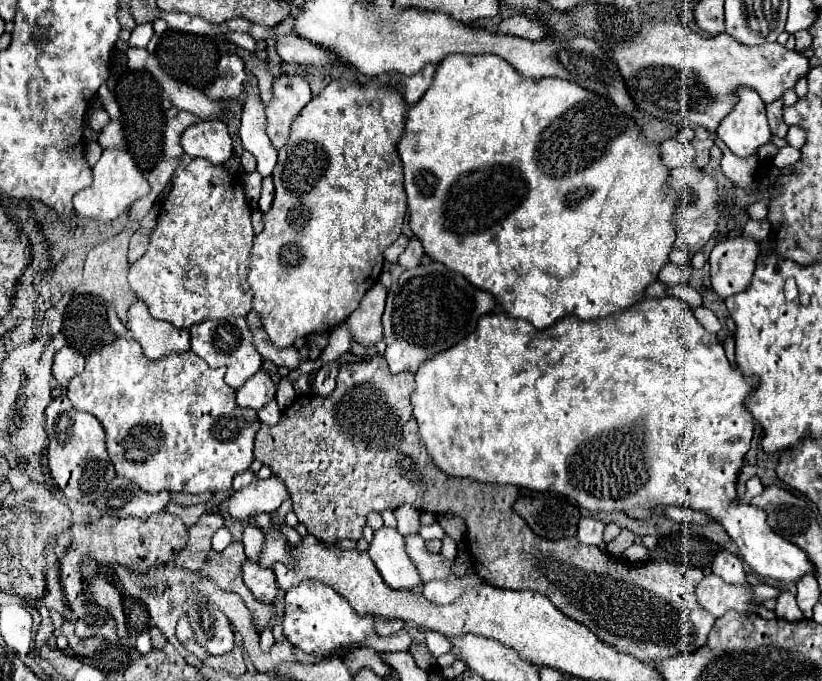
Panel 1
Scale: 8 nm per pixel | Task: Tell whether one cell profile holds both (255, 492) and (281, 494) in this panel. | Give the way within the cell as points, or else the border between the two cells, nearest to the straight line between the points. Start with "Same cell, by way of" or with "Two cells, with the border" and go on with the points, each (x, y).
Same cell, by way of (268, 498)

